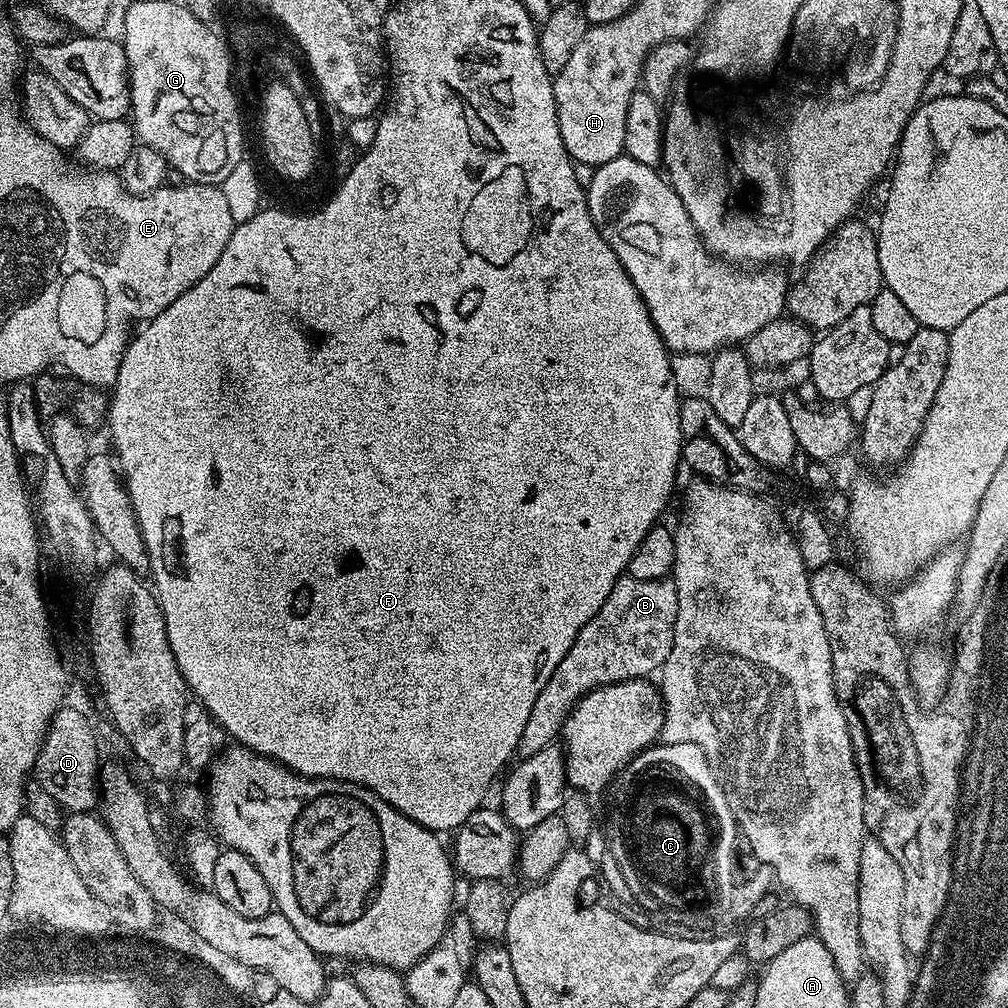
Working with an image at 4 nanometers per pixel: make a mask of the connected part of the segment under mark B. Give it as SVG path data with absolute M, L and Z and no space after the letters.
M627 574L621 576L614 590L610 590L610 598L602 602L602 610L598 610L598 614L590 618L586 626L582 626L578 638L574 638L574 646L570 646L566 658L558 662L558 670L550 674L550 682L546 682L542 694L538 694L534 710L530 710L530 719L526 721L526 730L522 730L522 738L516 747L516 756L523 758L530 754L538 754L538 750L549 747L555 741L552 739L555 736L557 739L563 733L566 718L572 713L577 702L596 688L627 680L643 680L659 673L670 654L670 646L674 646L674 622L677 618L678 594L676 583L672 579L643 580Z

